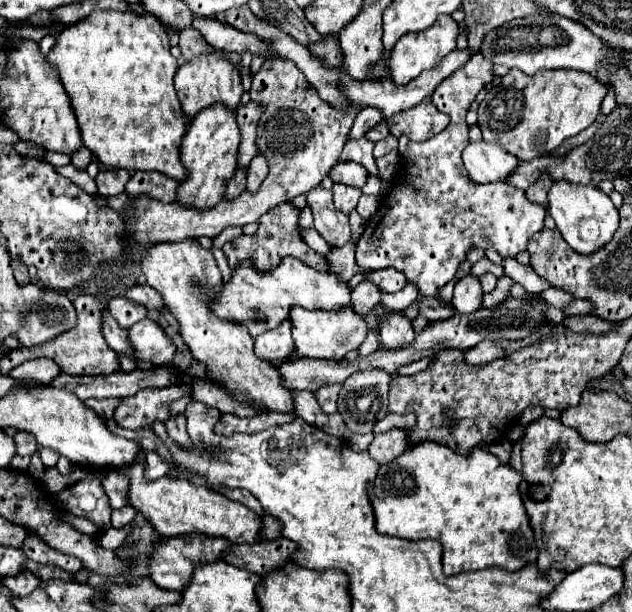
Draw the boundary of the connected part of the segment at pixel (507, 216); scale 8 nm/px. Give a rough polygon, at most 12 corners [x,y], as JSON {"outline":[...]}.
{"outline":[[481,53],[431,96],[445,131],[409,143],[407,169],[357,243],[425,297],[473,247],[525,251],[547,211],[463,167]]}

